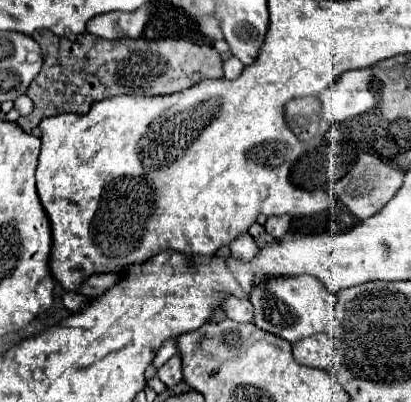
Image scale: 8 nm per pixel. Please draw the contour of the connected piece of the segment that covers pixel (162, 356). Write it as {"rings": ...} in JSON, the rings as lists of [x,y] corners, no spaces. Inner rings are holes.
{"rings":[[[175,339],[165,341],[157,352],[153,360],[154,366],[158,370],[165,362],[167,362],[173,355],[177,354]]]}

